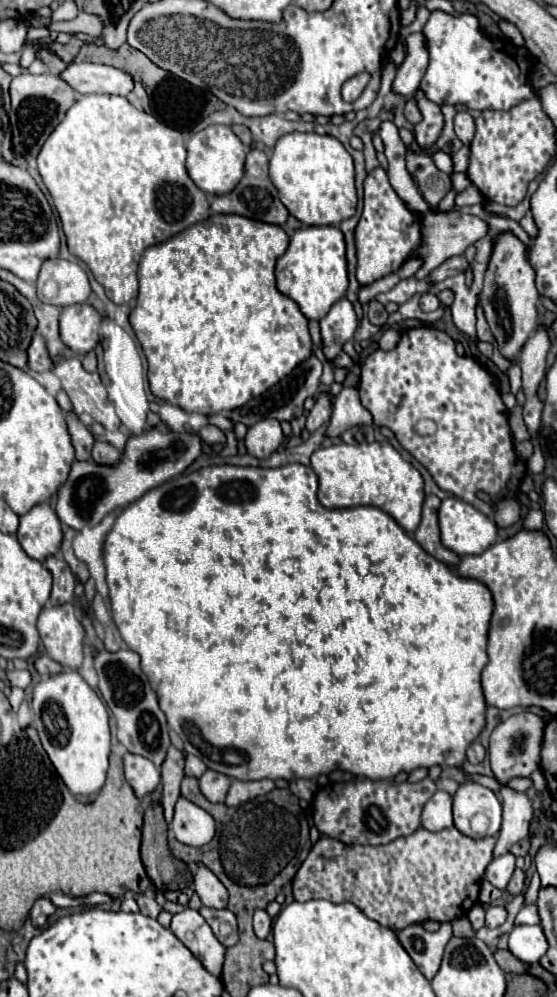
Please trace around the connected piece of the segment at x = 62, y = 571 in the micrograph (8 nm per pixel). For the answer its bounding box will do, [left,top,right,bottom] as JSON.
[44,556,76,606]

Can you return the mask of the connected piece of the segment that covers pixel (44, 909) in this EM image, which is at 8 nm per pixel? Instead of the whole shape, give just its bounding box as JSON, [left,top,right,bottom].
[30,896,58,930]

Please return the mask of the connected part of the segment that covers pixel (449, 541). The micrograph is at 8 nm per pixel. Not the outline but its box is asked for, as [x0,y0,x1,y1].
[438,498,498,556]

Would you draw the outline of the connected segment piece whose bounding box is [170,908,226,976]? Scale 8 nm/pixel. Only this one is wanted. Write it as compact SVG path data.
M184 910L172 918L170 930L180 938L180 942L192 950L192 954L212 972L220 976L222 972L222 954L225 956L226 948L222 952L222 944L216 940L210 924L198 910Z

